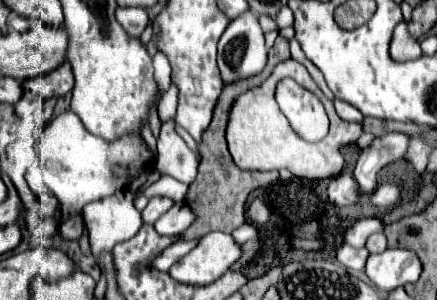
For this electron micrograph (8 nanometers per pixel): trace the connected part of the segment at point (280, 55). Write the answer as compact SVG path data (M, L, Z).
M277 37L275 45L269 49L269 61L267 61L267 67L263 69L261 75L255 75L255 77L249 77L249 79L243 79L243 81L237 81L235 85L227 85L227 87L223 89L223 93L221 93L221 97L219 97L219 101L217 101L217 107L215 107L215 111L213 111L213 121L211 121L211 125L207 127L207 131L203 133L203 141L201 141L201 145L199 145L199 151L201 151L199 175L197 175L197 179L189 185L187 203L191 205L191 209L195 209L195 213L197 213L197 221L195 221L195 223L183 233L183 239L185 239L185 241L187 241L189 237L203 237L203 235L207 235L207 233L211 233L211 231L231 233L233 229L237 229L239 225L245 223L245 205L247 205L247 197L249 197L249 193L255 191L255 189L259 189L259 187L267 187L267 185L271 185L271 183L275 183L275 181L279 179L279 171L255 173L255 171L243 171L243 169L239 169L239 167L233 163L231 153L229 153L229 149L227 149L225 129L227 129L227 123L229 123L229 111L231 111L231 107L233 107L233 101L235 101L241 93L245 93L245 91L249 91L249 89L261 85L261 83L267 79L267 75L271 75L271 71L275 69L275 65L281 63L281 61L285 61L285 59L289 59L289 57L291 57L291 55L289 55L289 43L287 43L287 39Z

